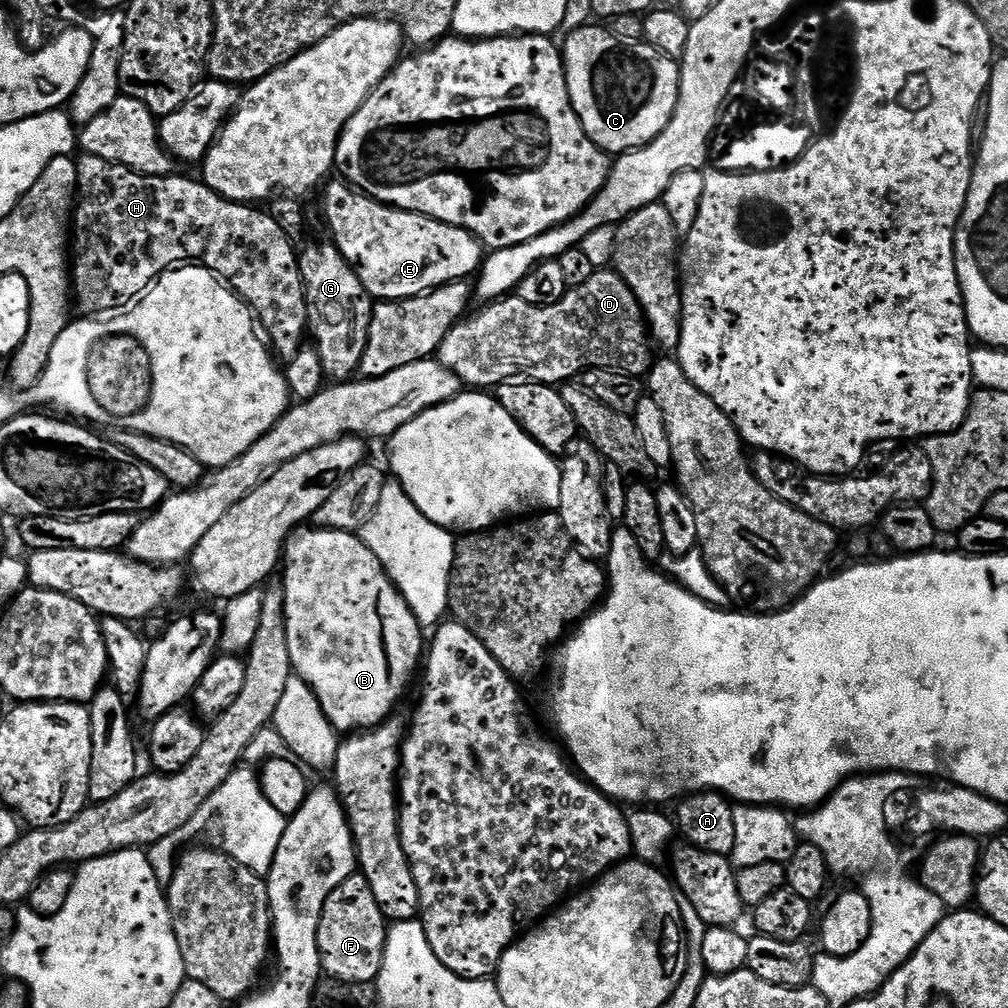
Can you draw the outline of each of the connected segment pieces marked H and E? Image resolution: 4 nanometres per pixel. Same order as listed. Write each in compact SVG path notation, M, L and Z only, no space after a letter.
M87 154L81 155L81 157L76 160L76 169L78 170L78 199L74 209L74 263L70 268L74 289L74 304L77 309L80 307L84 311L81 313L112 314L117 310L127 309L133 301L143 296L173 266L180 266L185 262L195 262L197 265L208 268L211 272L215 272L217 276L230 282L232 291L252 309L259 327L263 329L266 336L266 331L268 331L269 337L267 336L267 339L270 341L275 355L281 361L289 362L295 358L305 343L306 333L308 332L308 311L306 310L306 302L304 301L304 287L302 286L298 248L297 245L292 243L290 238L286 238L282 226L278 226L278 222L274 222L271 214L267 211L259 212L259 207L251 204L236 204L232 200L227 200L227 198L218 195L214 190L210 190L208 185L199 179L196 179L197 181L191 180L190 177L179 176L179 174L170 176L143 176L141 172L135 172L126 166L110 162L106 158L98 158L97 156L89 156Z
M340 178L330 184L323 192L331 243L355 268L363 288L375 301L408 300L452 281L469 279L483 265L485 249L465 228L380 204Z

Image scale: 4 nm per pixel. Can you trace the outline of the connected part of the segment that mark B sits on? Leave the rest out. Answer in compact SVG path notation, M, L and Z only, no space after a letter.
M301 526L288 538L282 557L282 583L286 594L286 638L290 642L290 662L295 675L306 682L308 690L318 698L318 706L322 706L322 714L332 723L332 727L340 734L355 734L361 730L375 728L377 724L388 719L397 711L396 703L404 696L412 675L417 675L426 652L426 632L420 627L418 618L414 618L412 607L402 598L402 594L394 586L394 582L386 574L382 562L374 558L374 550L366 546L359 535L354 532L339 532L329 528Z

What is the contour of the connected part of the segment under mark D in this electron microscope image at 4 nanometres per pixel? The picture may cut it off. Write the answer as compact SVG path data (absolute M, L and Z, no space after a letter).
M597 270L582 282L582 286L570 288L562 299L554 302L554 306L530 306L530 302L522 302L522 298L509 294L485 303L483 307L481 312L473 311L449 330L446 338L442 338L438 353L440 364L453 372L461 385L472 390L492 390L497 384L517 378L560 386L589 368L613 368L627 376L644 378L654 363L654 344L642 306L638 298L634 298L634 290L630 290L614 270Z

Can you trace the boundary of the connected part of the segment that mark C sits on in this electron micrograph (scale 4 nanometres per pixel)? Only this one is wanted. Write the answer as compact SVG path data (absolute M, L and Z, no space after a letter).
M607 27L576 28L562 40L570 102L588 137L604 152L645 148L670 122L678 102L680 66L646 43L618 42Z

